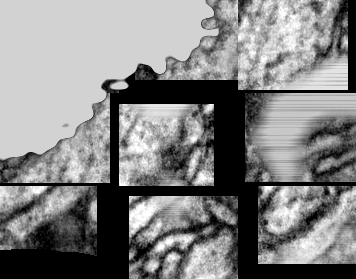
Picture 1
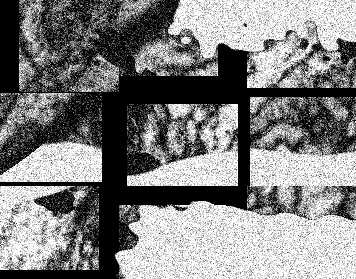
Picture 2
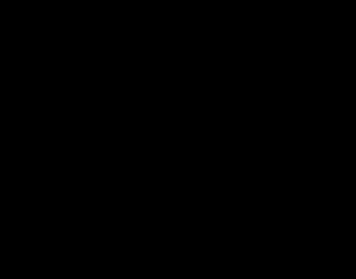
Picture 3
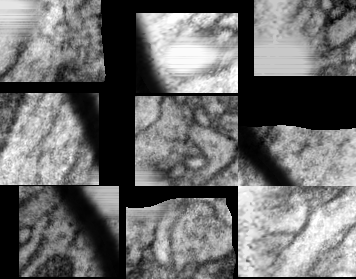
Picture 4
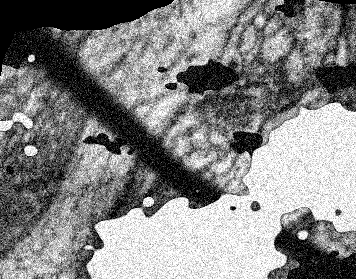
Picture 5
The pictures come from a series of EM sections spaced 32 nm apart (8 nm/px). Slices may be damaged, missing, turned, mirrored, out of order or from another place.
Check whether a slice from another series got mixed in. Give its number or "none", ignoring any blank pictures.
none

